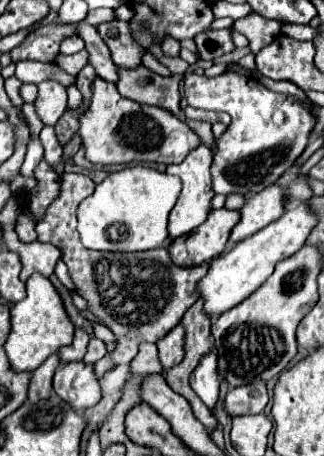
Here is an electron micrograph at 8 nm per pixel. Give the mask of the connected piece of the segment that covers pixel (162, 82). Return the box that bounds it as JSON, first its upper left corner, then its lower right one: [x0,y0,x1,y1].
[118,65,182,113]

